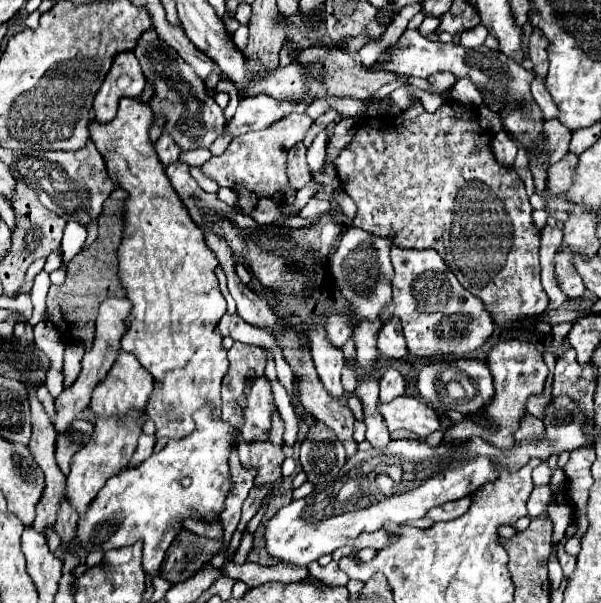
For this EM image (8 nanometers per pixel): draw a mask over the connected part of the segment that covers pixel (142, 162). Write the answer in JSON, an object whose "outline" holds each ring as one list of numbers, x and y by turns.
{"outline":[[124,98,118,106,116,118,108,126,90,124,90,138,104,154,108,172,120,188,128,192,126,200,126,228,118,250,120,280,134,304,130,314,130,328,122,338,122,350,134,354,140,364,154,376,154,390,148,400,148,416,156,424,156,438,182,438,194,430,192,414,206,402,214,402,220,408,220,386,228,372,226,348,222,346,222,334,216,330,220,318,226,314,226,300,218,288,216,256,208,250,202,230,192,222,186,206,174,192,164,166,148,138,148,126,152,110,136,98]]}

